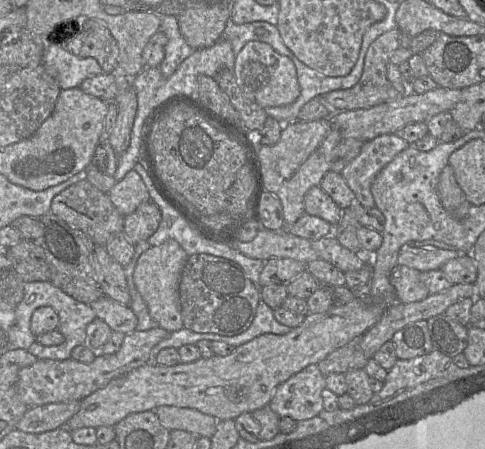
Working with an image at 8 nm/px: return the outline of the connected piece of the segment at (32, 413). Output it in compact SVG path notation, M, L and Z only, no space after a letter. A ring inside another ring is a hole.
M81 401L50 403L27 410L16 429L27 433L42 433L65 426L80 409Z

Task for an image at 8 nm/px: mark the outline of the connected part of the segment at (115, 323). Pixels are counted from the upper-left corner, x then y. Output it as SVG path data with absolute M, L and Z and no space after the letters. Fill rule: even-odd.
M105 295L89 305L94 310L96 318L103 320L112 331L126 335L136 330L137 317L129 306Z

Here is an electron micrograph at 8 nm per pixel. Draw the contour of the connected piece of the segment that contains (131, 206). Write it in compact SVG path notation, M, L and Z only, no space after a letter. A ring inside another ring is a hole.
M134 169L112 187L108 196L123 216L132 214L141 204L150 201L149 192Z

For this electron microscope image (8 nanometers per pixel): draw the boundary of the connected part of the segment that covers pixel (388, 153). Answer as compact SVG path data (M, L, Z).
M382 134L364 143L360 154L346 165L341 175L355 194L355 202L375 207L371 184L376 175L410 144L397 134Z

